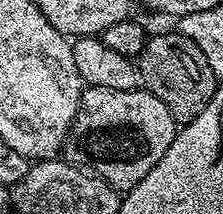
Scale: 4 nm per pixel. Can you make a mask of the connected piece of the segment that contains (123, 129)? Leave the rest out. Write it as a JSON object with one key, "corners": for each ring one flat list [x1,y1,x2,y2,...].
{"corners":[[87,85,67,135,65,155,71,161,88,159,94,174,116,191,126,193,139,184,141,177,145,177,161,157,165,157,165,149,173,145,176,134,173,113,146,89,126,91]]}

